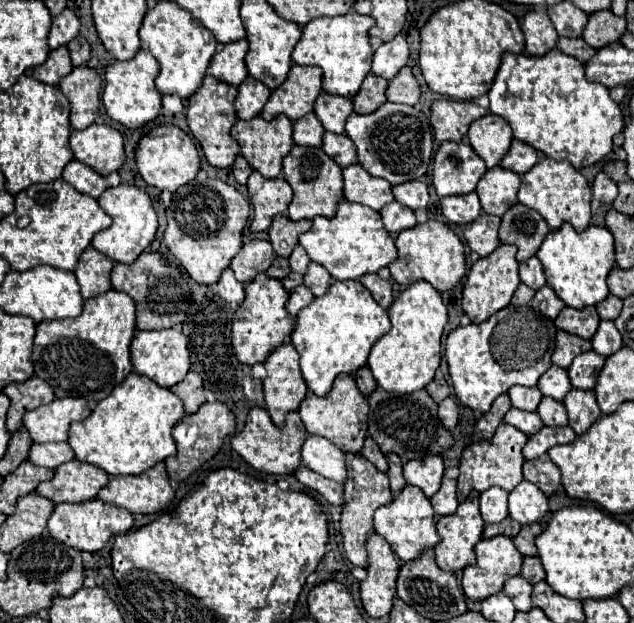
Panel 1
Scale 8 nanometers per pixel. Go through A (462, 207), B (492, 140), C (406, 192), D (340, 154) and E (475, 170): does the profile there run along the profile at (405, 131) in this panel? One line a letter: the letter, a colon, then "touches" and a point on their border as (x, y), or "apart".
A: apart
B: apart
C: touches (406, 181)
D: touches (354, 145)
E: touches (431, 162)

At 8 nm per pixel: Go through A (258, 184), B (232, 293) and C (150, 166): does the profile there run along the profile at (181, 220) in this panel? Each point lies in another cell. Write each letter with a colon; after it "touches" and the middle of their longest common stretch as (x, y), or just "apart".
A: touches (250, 211)
B: touches (220, 275)
C: touches (184, 184)

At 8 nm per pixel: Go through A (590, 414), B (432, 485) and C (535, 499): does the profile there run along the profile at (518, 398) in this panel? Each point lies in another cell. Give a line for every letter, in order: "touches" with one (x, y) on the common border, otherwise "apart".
A: apart
B: apart
C: apart

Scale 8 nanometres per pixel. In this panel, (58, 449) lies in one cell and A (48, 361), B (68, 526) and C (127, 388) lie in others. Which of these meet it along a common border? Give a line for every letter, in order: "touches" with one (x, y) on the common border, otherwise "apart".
A: apart
B: apart
C: touches (71, 448)

